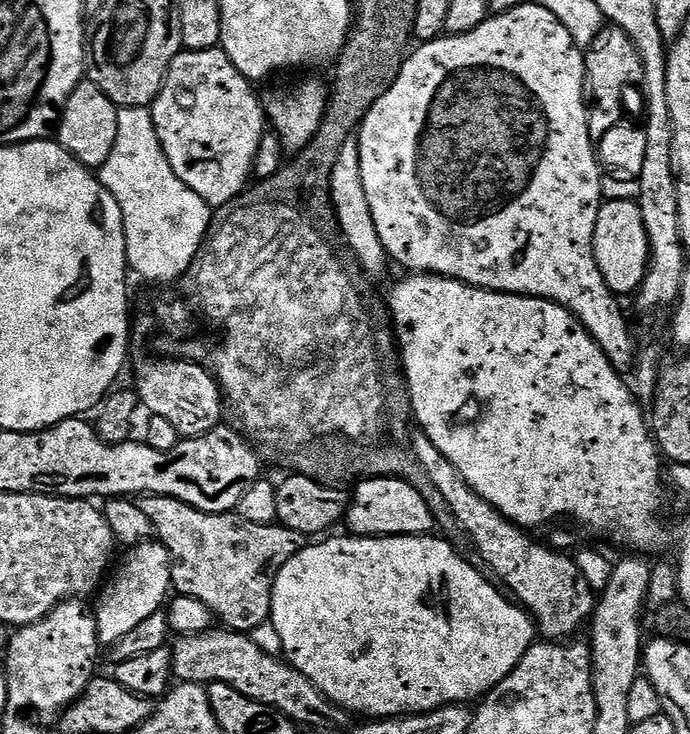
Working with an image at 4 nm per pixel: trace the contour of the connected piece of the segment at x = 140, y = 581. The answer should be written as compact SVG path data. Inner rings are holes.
M159 542L140 544L127 553L116 573L103 585L99 593L100 605L95 605L96 629L101 645L117 644L130 630L135 630L150 614L161 611L173 591L172 563L168 549ZM108 584L108 585L107 585ZM104 592L104 593L103 593Z

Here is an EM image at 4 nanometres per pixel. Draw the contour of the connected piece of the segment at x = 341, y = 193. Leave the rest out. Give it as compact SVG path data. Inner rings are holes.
M349 137L338 154L338 161L331 172L331 200L344 240L363 266L365 275L370 278L384 275L390 260L381 245L381 239L378 238L377 227L374 226L373 215L370 214L369 202L366 199L366 190L362 185L360 144L357 137Z

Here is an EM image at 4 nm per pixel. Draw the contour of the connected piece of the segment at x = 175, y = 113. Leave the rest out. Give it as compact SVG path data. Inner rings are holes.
M220 48L201 52L182 50L174 62L170 62L162 90L150 105L154 139L160 143L159 151L170 162L170 170L174 170L174 174L178 174L178 178L182 178L182 182L213 210L244 192L254 176L256 155L266 135L266 113L261 97L256 97L252 88L255 88L253 81L247 80Z

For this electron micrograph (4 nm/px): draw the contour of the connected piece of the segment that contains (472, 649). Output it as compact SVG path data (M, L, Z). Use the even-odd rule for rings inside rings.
M343 535L336 536L333 540L321 539L319 542L309 543L292 555L290 562L286 562L286 566L282 566L282 570L272 587L270 628L276 631L276 636L280 639L281 650L279 649L279 651L282 653L283 659L293 668L297 668L322 695L328 696L336 705L349 713L361 712L364 718L391 718L401 714L432 712L436 708L447 708L449 704L472 702L468 700L474 699L475 696L477 698L483 697L491 692L497 684L501 684L515 670L518 662L528 653L528 649L537 639L536 625L523 607L513 603L491 579L488 581L474 565L467 564L460 557L462 556L461 553L453 548L448 540L439 535Z

